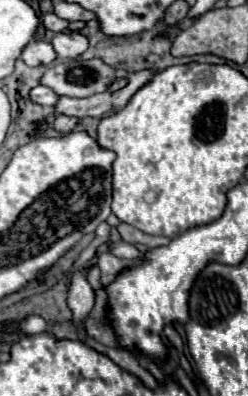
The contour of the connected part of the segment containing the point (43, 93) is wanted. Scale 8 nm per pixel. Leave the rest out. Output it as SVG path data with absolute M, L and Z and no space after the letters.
M37 86L35 90L31 90L31 100L37 102L37 104L47 104L47 106L55 106L59 102L59 94L53 92L51 88L47 86Z

